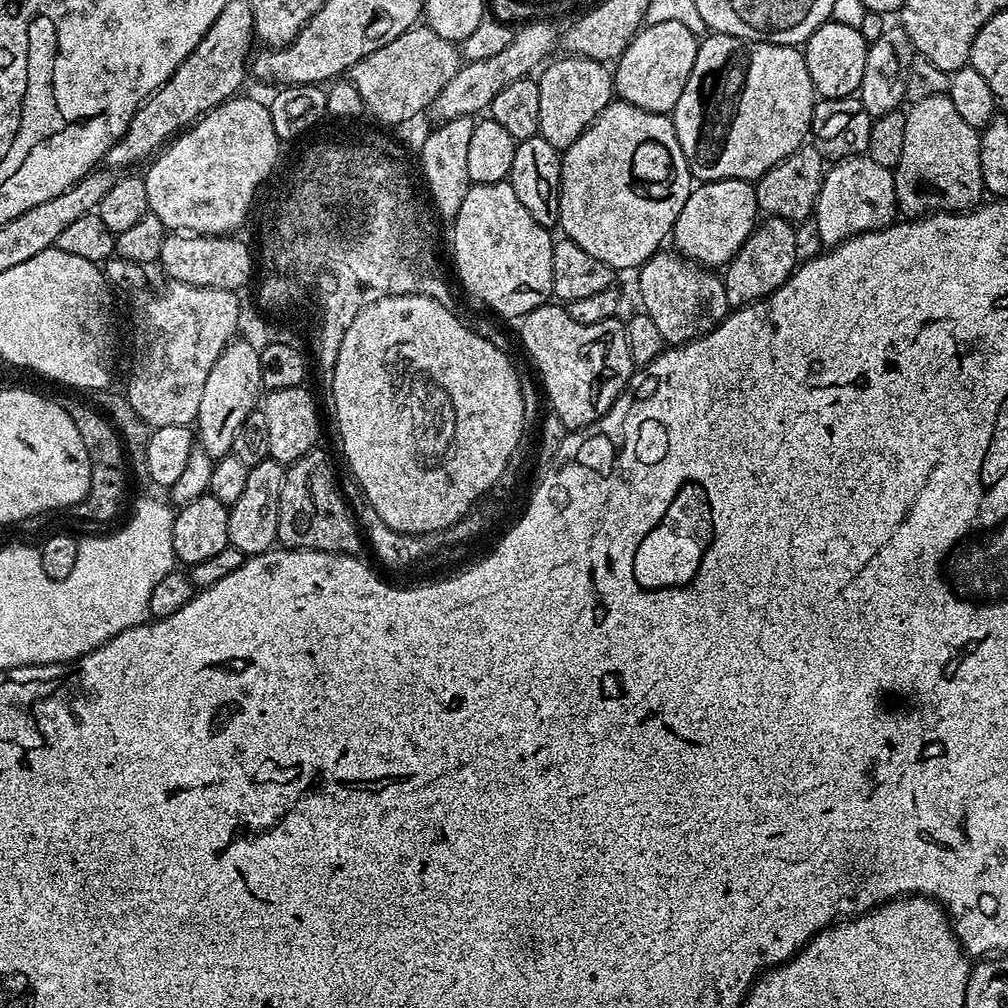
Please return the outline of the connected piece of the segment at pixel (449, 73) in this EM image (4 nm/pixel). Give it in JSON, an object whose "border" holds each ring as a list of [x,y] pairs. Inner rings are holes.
{"border":[[[417,26],[398,34],[394,42],[386,42],[374,54],[362,58],[350,69],[350,79],[358,94],[362,94],[365,109],[376,120],[384,124],[404,124],[416,115],[423,113],[436,98],[444,86],[456,74],[462,65],[462,52],[453,41],[434,34],[434,30],[427,26]]]}

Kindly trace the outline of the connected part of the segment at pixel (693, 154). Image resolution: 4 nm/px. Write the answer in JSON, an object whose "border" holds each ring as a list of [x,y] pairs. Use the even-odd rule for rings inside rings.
{"border":[[[721,32],[705,35],[699,46],[686,90],[682,90],[682,98],[678,98],[670,114],[682,154],[686,154],[688,168],[697,181],[755,182],[805,143],[812,127],[812,107],[818,97],[812,87],[810,70],[806,70],[803,51],[790,44],[747,40]]]}

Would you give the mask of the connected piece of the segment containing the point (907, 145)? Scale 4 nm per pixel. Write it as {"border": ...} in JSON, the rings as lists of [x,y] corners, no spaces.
{"border":[[[948,94],[915,101],[906,112],[906,135],[902,142],[902,158],[898,158],[892,177],[899,211],[908,218],[919,218],[929,210],[963,212],[981,203],[985,195],[980,165],[980,132],[958,114]]]}

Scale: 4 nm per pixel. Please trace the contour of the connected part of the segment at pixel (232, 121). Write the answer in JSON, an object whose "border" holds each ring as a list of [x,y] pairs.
{"border":[[[237,94],[204,113],[147,165],[148,172],[145,171],[143,177],[148,211],[164,223],[165,229],[179,230],[184,234],[218,236],[236,230],[232,228],[238,227],[247,218],[248,207],[256,196],[256,187],[271,174],[280,156],[282,142],[276,137],[268,104],[244,95]]]}

